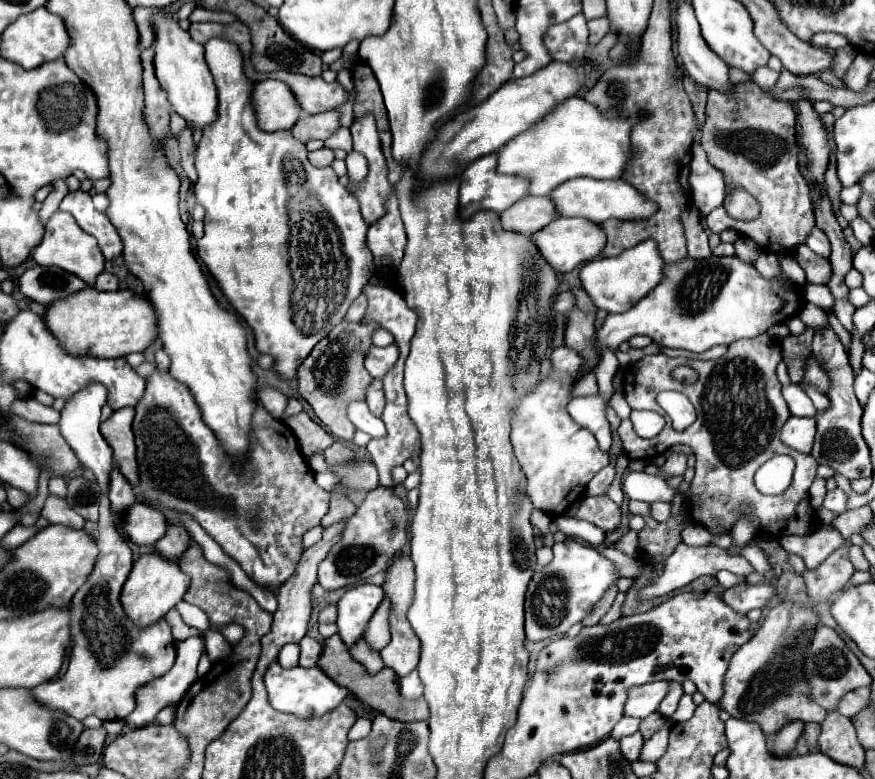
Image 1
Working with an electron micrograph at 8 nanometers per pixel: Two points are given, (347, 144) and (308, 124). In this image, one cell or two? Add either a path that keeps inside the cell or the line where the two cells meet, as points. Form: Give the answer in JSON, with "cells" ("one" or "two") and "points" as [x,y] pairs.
{"cells":"two","points":[[324,140],[328,139],[334,132],[337,132],[337,129],[342,124]]}

